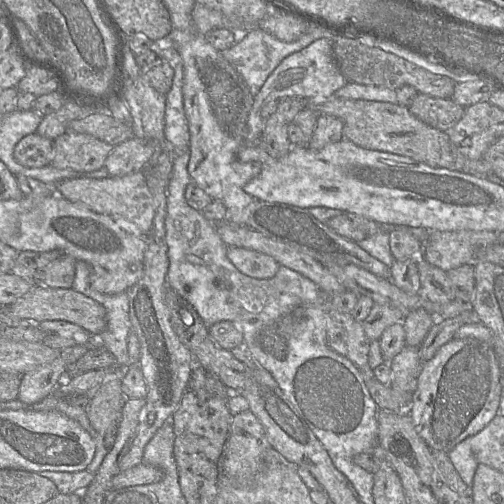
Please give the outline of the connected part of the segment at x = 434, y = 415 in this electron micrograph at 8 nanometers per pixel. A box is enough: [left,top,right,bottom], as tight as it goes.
[404,338,503,453]

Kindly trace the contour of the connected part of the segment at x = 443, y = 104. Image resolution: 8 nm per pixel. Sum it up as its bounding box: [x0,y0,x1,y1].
[409,93,464,132]

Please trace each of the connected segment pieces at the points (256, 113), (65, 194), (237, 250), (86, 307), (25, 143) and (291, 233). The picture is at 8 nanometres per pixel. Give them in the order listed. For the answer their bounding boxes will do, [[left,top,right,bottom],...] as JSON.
[[248,39,346,145],[54,171,155,235],[227,247,280,279],[7,282,107,336],[13,132,53,167],[246,199,389,279]]

